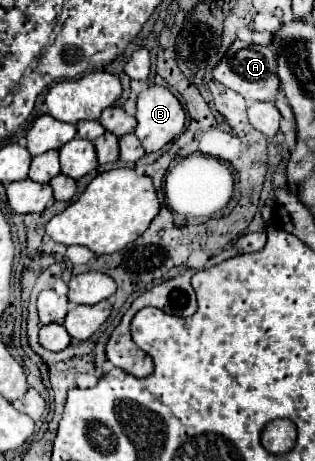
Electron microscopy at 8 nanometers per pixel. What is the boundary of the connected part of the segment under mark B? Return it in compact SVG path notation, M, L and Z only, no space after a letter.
M150 86L144 92L140 92L140 96L138 96L136 120L138 120L138 126L136 126L134 134L138 136L138 140L142 142L146 152L156 152L162 146L166 146L168 142L172 142L184 130L186 114L184 114L184 108L178 102L178 98L166 86Z

